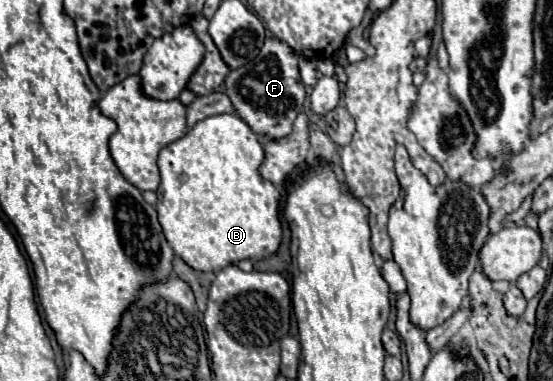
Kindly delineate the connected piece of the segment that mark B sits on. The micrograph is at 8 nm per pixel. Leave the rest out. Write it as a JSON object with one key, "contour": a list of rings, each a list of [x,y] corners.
{"contour":[[[216,114],[200,120],[188,134],[158,154],[158,168],[162,182],[156,190],[156,211],[164,234],[172,250],[194,270],[218,272],[224,266],[238,264],[244,258],[262,260],[272,256],[282,240],[282,226],[278,218],[280,192],[258,172],[264,160],[264,148],[248,124],[234,114]]]}

